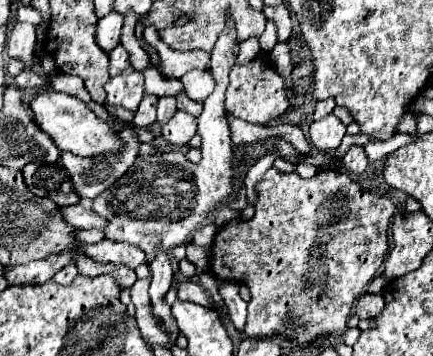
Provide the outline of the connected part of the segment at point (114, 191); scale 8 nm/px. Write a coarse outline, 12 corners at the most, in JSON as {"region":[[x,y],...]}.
{"region":[[238,43],[210,53],[216,87],[198,117],[202,161],[138,157],[92,203],[104,237],[186,243],[232,197],[236,149],[224,93]]}

